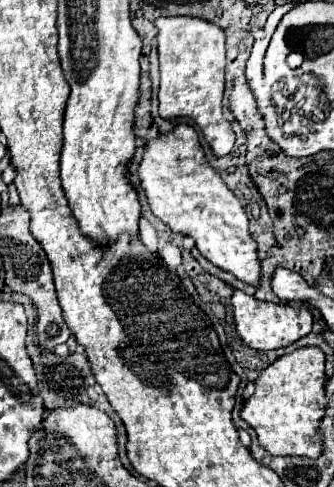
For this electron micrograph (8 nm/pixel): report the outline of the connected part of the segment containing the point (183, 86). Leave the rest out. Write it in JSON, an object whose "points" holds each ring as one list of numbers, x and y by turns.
{"points":[[174,16,156,18,158,28,158,54,160,54,160,116,174,120,180,116,192,118,202,134,208,138,216,156,226,156,236,134,230,122,222,116,222,94,224,94,224,30,202,18]]}

